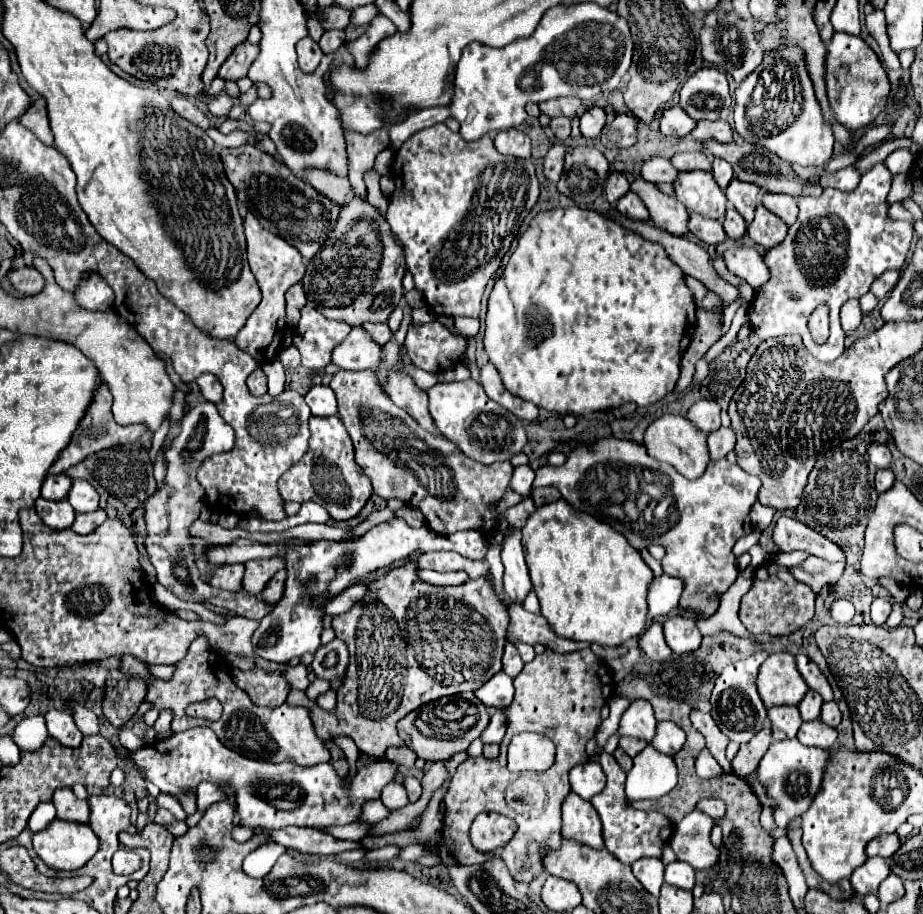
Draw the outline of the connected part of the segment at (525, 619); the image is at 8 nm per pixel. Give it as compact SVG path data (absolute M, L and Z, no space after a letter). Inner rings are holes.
M510 605L510 623L506 631L506 639L510 643L542 643L544 647L556 651L556 653L572 653L588 647L588 643L562 639L554 635L542 615L534 615L524 609L524 605Z

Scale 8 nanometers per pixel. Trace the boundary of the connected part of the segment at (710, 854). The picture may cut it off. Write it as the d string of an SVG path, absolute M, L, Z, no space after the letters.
M700 811L686 815L670 837L678 861L686 861L694 869L710 869L718 861L718 849L710 841L712 819Z

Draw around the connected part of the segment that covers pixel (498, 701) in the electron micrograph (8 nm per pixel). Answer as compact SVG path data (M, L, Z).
M500 671L476 691L476 697L488 707L508 707L514 697L512 679Z

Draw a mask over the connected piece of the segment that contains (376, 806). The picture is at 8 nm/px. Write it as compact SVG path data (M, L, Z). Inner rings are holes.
M378 799L372 801L372 803L366 803L366 805L363 805L362 815L358 822L376 824L388 817L388 813L390 813L390 809L386 809L386 807L382 805L382 801Z

